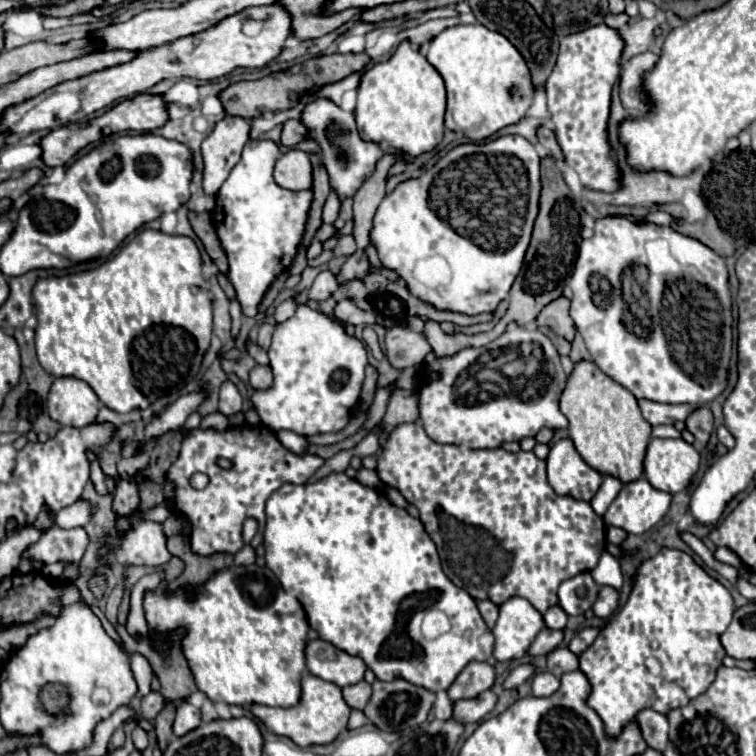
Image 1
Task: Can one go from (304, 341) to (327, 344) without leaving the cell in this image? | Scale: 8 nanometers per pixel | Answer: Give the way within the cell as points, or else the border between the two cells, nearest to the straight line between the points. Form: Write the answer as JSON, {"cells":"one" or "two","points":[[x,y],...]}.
{"cells":"one","points":[[316,342]]}

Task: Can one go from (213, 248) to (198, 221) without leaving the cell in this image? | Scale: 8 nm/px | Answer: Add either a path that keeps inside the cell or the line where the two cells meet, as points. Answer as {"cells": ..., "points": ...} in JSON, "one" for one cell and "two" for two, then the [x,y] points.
{"cells":"one","points":[[202,235]]}

